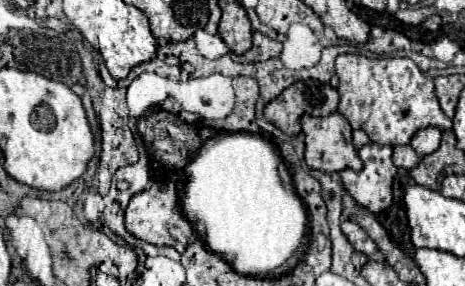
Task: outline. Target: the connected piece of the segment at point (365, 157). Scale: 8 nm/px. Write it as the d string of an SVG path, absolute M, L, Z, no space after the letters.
M370 142L358 150L358 156L364 168L360 172L342 170L342 184L360 206L378 214L392 204L392 180L396 176L392 148Z

